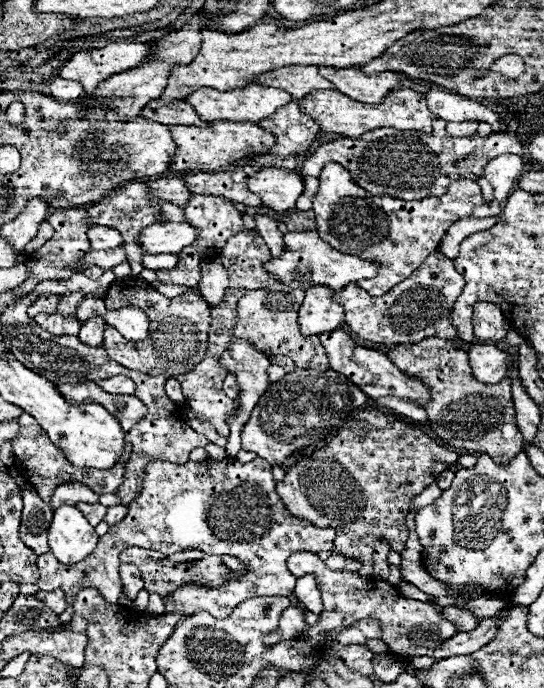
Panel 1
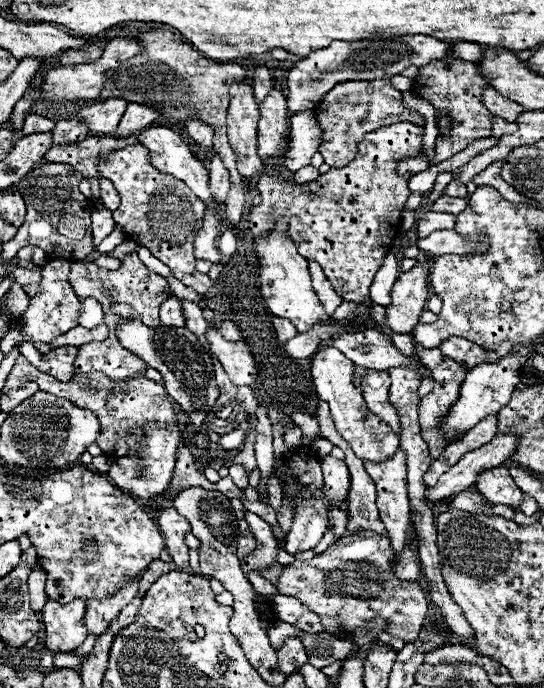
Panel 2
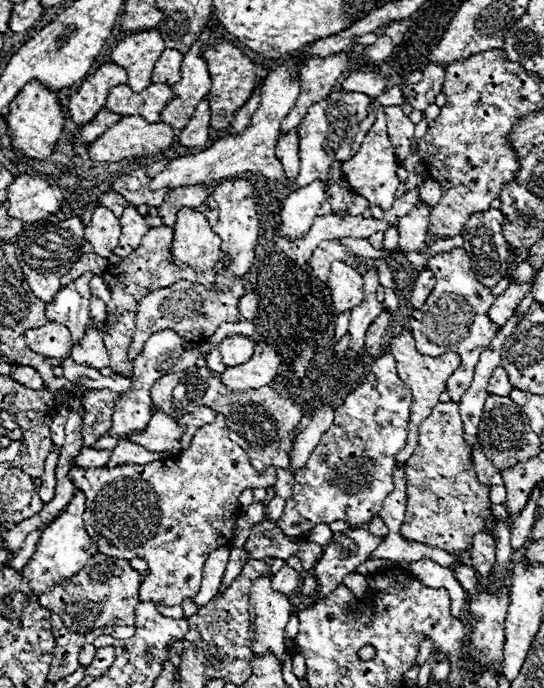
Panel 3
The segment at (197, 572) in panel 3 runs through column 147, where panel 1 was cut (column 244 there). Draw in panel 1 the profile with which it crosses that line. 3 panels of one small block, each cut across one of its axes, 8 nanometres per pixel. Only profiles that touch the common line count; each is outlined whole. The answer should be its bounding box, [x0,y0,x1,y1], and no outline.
[38,456,336,624]

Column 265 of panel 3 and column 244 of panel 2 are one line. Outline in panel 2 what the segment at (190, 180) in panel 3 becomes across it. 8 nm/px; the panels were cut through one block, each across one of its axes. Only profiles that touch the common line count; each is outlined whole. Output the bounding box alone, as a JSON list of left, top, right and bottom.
[228,78,264,178]

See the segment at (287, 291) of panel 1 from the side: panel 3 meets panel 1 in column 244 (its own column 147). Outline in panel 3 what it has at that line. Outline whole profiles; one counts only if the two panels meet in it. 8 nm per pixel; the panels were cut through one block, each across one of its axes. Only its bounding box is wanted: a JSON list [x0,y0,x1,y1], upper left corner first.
[128,280,244,360]

